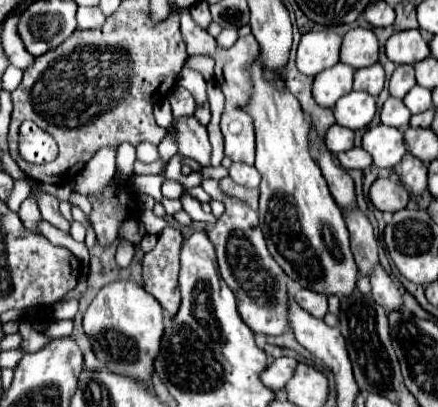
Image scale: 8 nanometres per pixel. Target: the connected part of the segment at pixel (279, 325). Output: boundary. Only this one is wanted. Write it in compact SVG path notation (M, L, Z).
M203 178L201 188L209 192L211 198L217 198L225 204L223 216L217 218L215 228L207 230L207 234L217 248L221 278L233 290L243 322L253 332L261 332L267 336L283 334L287 330L287 300L289 300L287 274L283 272L283 268L279 268L279 264L275 264L273 256L265 246L257 212L251 210L241 200L225 196L219 190L219 182L213 178Z

